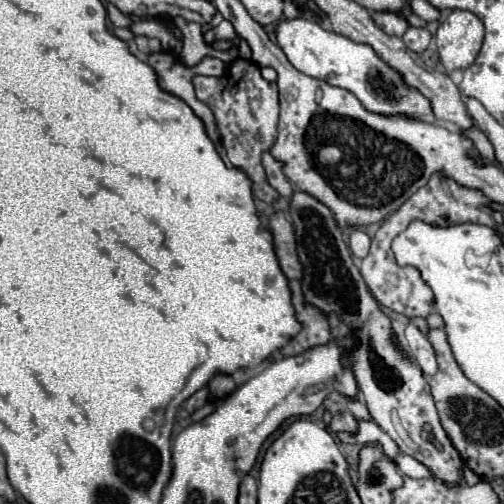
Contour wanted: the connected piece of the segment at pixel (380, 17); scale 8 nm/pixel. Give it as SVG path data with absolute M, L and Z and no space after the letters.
M374 11L372 19L388 35L402 37L404 31L408 29L408 21L402 19L402 17L398 17L398 15L394 15L394 13L378 13L378 11Z

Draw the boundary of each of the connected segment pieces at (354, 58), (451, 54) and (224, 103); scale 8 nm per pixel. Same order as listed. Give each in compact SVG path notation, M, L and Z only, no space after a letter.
M302 15L278 21L276 23L276 41L288 61L304 75L310 75L314 79L322 79L328 85L348 89L354 93L360 103L372 111L372 113L382 113L382 115L412 115L412 117L428 117L432 115L428 99L424 99L416 89L406 87L406 83L400 79L400 75L388 67L372 47L354 43L334 31L324 29L320 23L306 19Z
M450 11L436 33L436 53L446 73L468 69L480 53L484 39L482 21L470 11Z
M236 59L228 65L222 77L194 77L196 97L210 105L216 111L218 133L222 145L226 149L226 157L232 167L242 169L248 179L252 181L252 193L256 199L272 203L278 193L266 183L266 175L260 163L260 157L276 139L276 125L278 125L278 89L276 83L264 81L260 69L252 61Z

